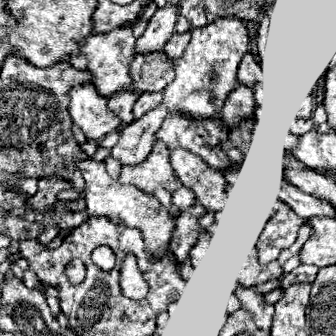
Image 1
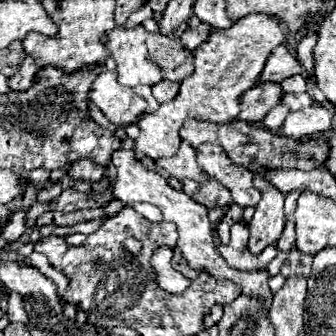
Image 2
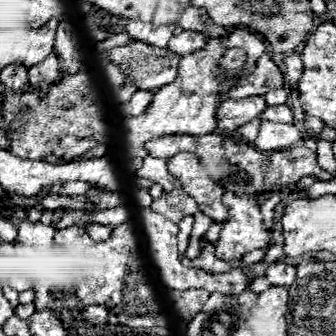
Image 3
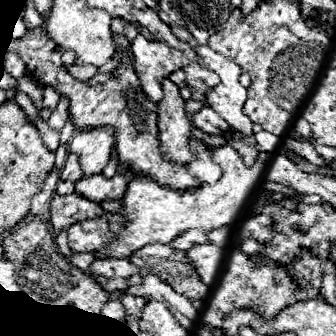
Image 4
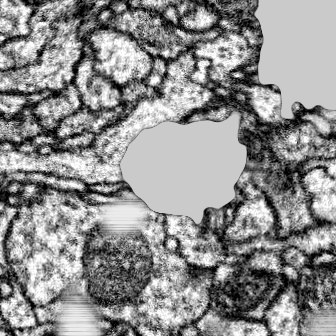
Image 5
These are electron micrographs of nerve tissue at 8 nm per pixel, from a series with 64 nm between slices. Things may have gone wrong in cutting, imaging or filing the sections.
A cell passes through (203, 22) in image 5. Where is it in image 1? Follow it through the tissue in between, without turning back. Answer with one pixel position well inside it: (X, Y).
(177, 46)

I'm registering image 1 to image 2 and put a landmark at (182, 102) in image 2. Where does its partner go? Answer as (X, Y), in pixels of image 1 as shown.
(163, 109)

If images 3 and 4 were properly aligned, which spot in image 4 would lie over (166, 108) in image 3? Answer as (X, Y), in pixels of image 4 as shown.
(163, 223)

